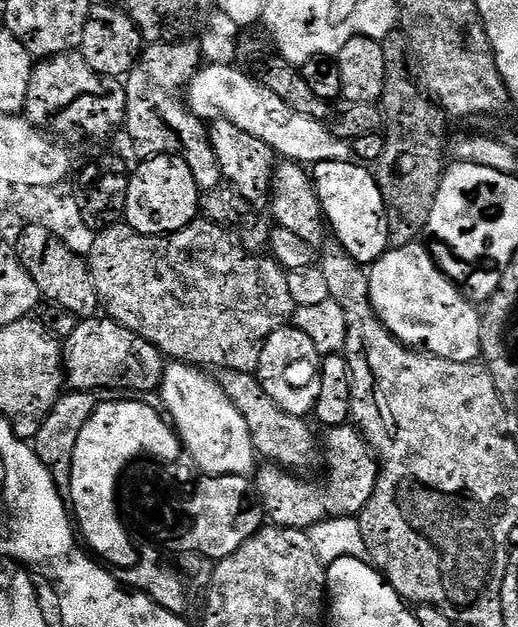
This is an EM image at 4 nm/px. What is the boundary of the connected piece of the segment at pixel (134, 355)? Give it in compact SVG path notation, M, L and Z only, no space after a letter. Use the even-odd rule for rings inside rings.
M84 318L62 344L62 367L69 389L99 393L100 388L129 388L129 393L155 393L164 377L165 357L146 338L111 318Z

